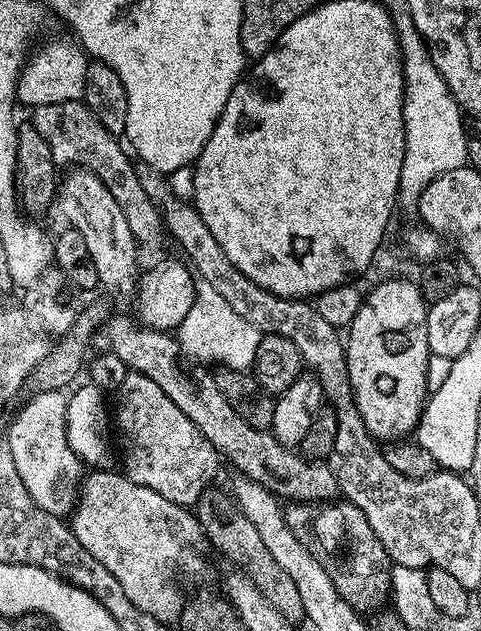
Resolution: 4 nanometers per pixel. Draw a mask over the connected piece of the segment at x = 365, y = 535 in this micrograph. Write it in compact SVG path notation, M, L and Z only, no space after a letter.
M346 500L325 501L322 504L299 504L295 511L287 514L287 523L293 528L297 540L309 548L309 552L325 568L329 580L333 580L333 588L341 592L341 596L354 610L375 612L388 601L391 593L392 560L385 552L381 540L377 540L377 532L369 528L369 520L365 520L365 512L358 510L352 502Z

